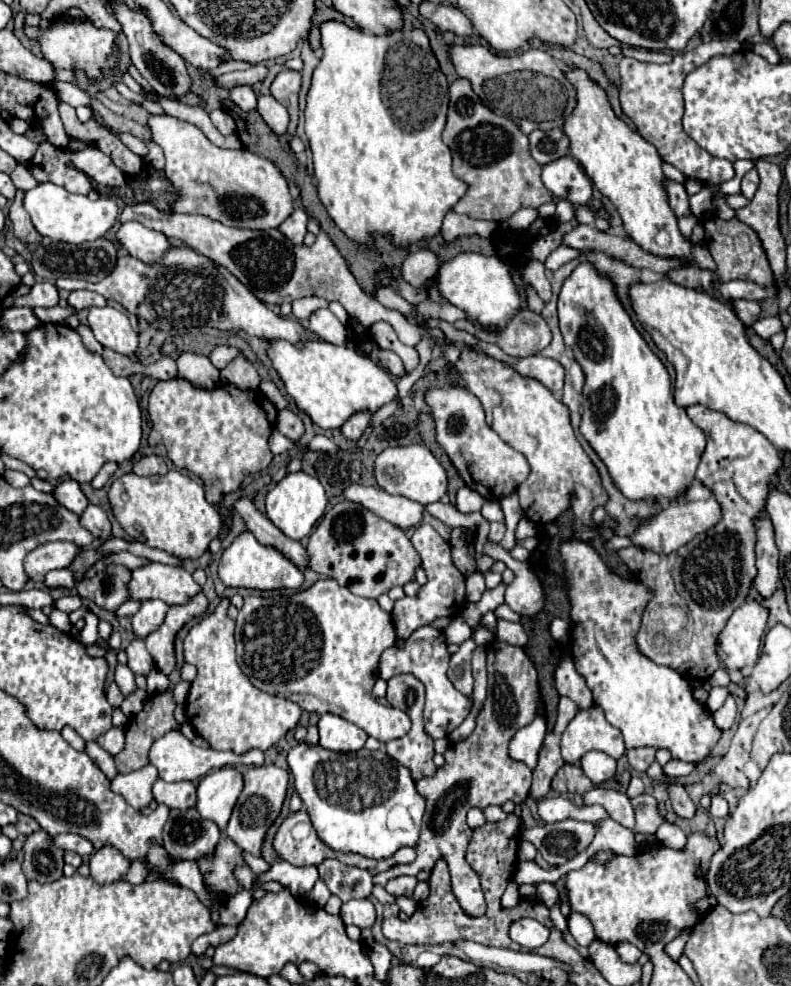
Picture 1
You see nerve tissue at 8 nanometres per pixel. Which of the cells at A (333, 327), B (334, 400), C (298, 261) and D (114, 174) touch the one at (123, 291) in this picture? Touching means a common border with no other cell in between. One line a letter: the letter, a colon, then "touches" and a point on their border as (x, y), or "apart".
A: touches (310, 331)
B: touches (291, 341)
C: touches (223, 266)
D: apart

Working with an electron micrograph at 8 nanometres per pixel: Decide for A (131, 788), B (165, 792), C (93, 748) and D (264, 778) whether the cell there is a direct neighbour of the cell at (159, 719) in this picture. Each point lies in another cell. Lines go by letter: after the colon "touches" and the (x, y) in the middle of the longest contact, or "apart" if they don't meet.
A: touches (133, 770)
B: apart
C: touches (115, 764)
D: apart

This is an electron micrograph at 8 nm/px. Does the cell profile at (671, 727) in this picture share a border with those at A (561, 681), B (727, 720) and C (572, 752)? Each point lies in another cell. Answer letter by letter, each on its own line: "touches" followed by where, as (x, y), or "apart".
A: touches (583, 678)
B: touches (715, 724)
C: touches (612, 725)

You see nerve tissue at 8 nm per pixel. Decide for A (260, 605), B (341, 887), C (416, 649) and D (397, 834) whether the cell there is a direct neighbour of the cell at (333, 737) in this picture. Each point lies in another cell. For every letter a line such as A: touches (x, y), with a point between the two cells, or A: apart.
A: touches (347, 720)
B: apart
C: apart
D: touches (338, 750)

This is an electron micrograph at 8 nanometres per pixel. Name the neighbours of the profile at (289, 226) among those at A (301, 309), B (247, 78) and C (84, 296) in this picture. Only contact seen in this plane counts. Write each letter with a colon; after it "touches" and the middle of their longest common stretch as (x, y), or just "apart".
A: apart
B: apart
C: apart

